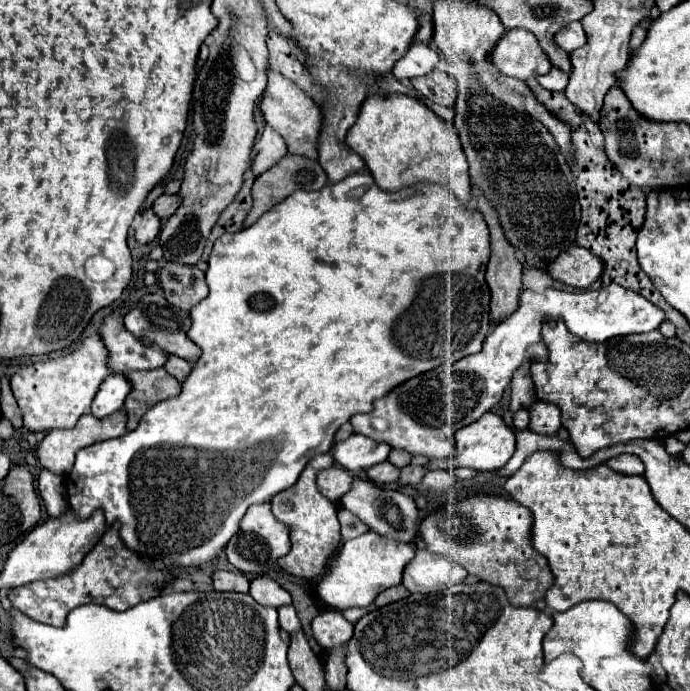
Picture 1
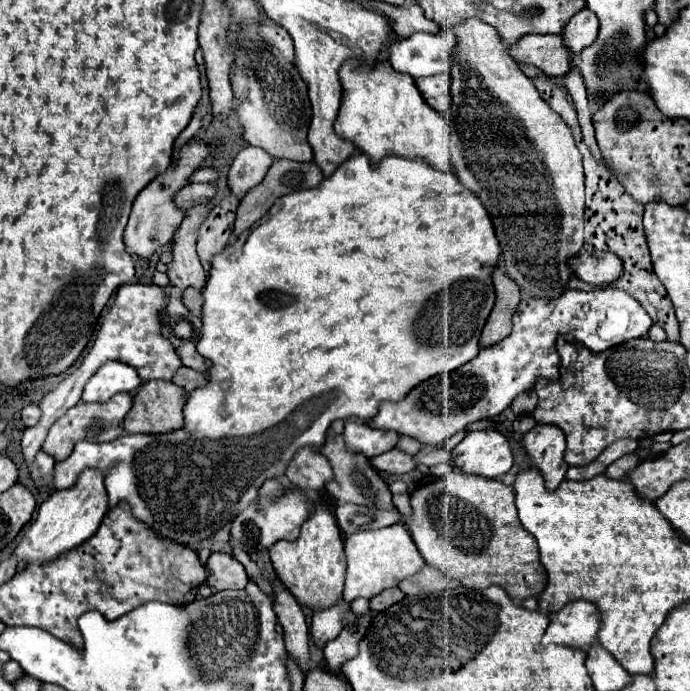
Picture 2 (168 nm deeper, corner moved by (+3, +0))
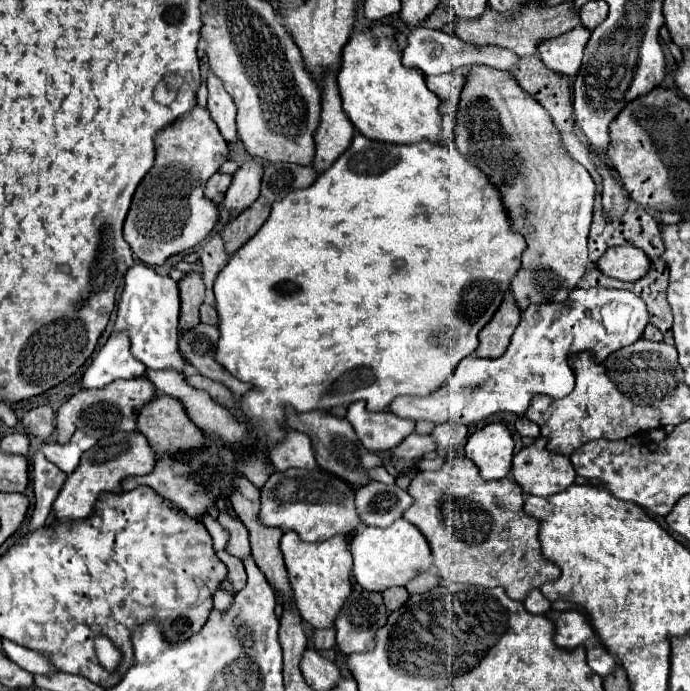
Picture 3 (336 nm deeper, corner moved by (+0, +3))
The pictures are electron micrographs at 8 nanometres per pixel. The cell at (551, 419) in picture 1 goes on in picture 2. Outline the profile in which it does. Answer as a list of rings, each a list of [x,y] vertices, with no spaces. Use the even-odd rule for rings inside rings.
[[[538,423],[532,431],[528,431],[522,439],[528,465],[536,467],[544,473],[546,487],[552,491],[560,485],[560,481],[566,477],[568,463],[564,461],[564,449],[566,439],[558,425]]]

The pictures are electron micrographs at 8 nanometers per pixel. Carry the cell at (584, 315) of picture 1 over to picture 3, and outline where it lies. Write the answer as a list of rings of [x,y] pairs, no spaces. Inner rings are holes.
[[[575,288],[565,302],[549,302],[549,304],[531,304],[525,312],[521,312],[521,322],[517,330],[511,336],[511,344],[507,352],[501,358],[477,358],[475,354],[467,356],[455,372],[449,376],[449,380],[439,388],[437,392],[429,396],[399,396],[391,402],[391,412],[401,418],[411,420],[429,420],[435,424],[443,422],[463,422],[473,424],[479,420],[485,420],[493,412],[505,410],[513,412],[517,416],[523,416],[525,410],[531,404],[531,398],[537,394],[551,396],[551,398],[563,398],[575,387],[575,375],[568,364],[569,354],[577,352],[591,352],[593,360],[601,364],[609,354],[621,350],[623,346],[629,346],[637,342],[647,326],[647,308],[643,300],[637,300],[633,292],[627,290],[609,290],[609,288]]]

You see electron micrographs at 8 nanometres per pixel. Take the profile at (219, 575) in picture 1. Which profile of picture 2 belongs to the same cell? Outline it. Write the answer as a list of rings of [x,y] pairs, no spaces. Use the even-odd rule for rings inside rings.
[[[212,553],[208,563],[206,563],[206,567],[210,571],[206,583],[210,587],[214,587],[216,591],[222,591],[222,589],[244,589],[246,583],[248,583],[244,567],[232,555]]]

